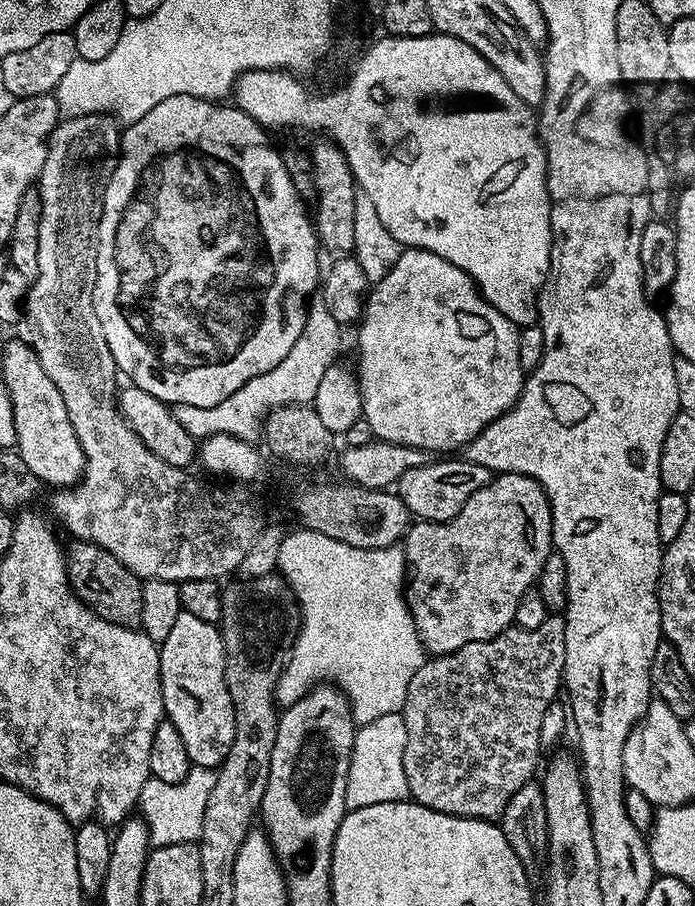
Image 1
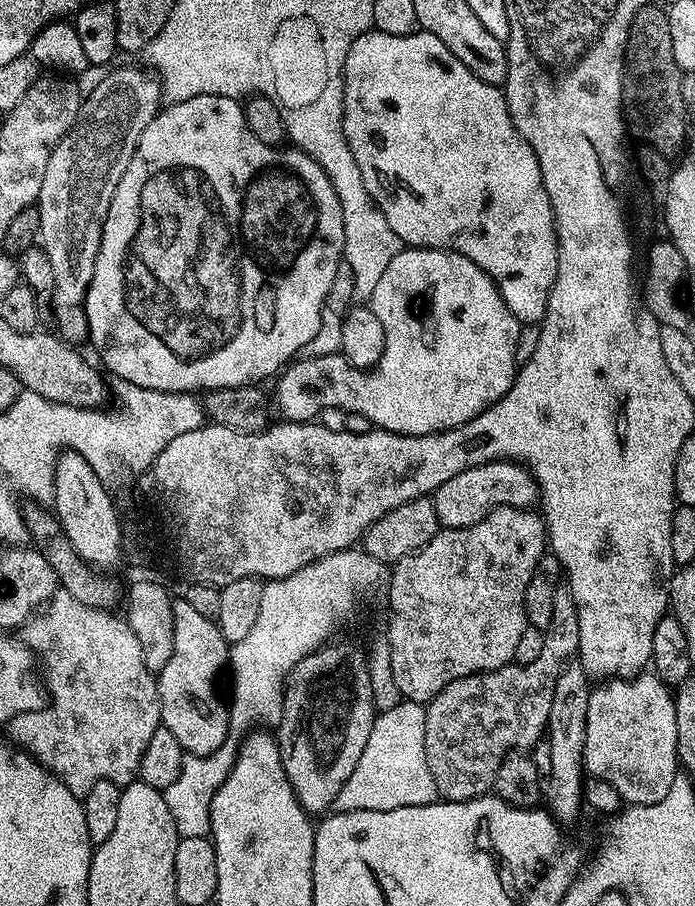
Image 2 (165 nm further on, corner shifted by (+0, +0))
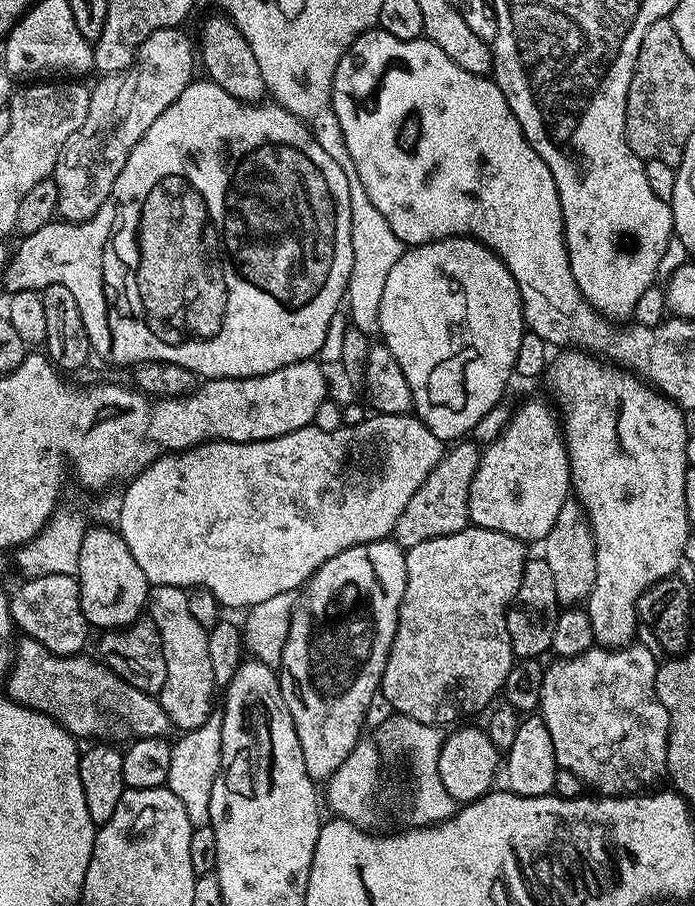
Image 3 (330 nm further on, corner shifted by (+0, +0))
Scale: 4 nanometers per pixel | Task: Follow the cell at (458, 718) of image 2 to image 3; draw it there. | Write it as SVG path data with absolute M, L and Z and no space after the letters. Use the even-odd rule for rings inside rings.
M570 498L562 506L562 511L554 521L554 527L542 541L542 548L544 548L542 558L554 574L554 594L558 594L560 605L576 606L587 601L596 577L596 551L592 537L592 523L589 522L588 515L584 513L579 500Z

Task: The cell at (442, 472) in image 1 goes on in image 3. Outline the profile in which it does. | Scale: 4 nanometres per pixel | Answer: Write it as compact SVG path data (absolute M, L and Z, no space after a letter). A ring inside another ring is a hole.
M544 400L526 401L517 412L511 413L508 423L500 431L500 437L481 451L474 482L470 482L468 499L468 519L475 527L498 530L525 542L542 542L546 534L550 534L558 513L570 499L572 471L568 461L568 447L564 445L561 417L557 409L549 404Z

